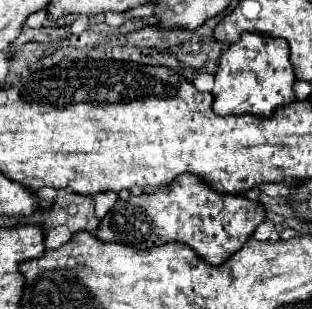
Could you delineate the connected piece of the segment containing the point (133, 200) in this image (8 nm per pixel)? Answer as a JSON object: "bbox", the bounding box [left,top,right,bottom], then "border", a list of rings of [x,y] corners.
{"bbox":[97,173,265,265],"border":[[[185,173],[161,191],[119,197],[115,207],[103,217],[97,239],[115,241],[139,249],[160,246],[169,241],[187,243],[203,261],[221,265],[237,253],[265,219],[265,209],[243,195],[227,195],[211,189],[201,177]]]}

